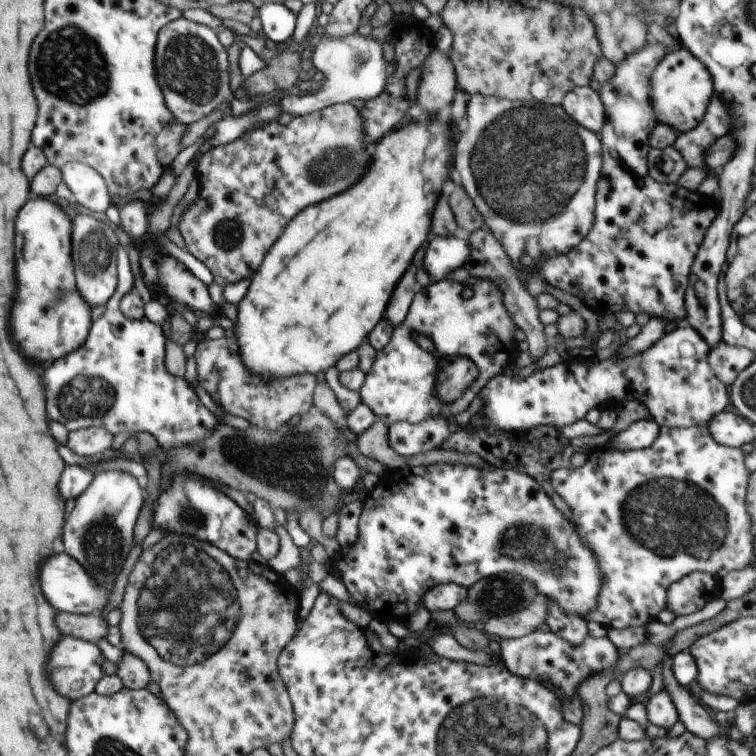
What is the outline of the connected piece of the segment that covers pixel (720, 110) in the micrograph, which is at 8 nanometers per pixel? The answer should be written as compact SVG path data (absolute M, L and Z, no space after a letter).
M713 93L700 124L693 130L677 136L673 148L680 152L687 163L687 168L702 168L706 176L708 174L718 175L718 170L712 170L706 164L706 152L716 140L729 134L734 128L734 122L730 120L730 114L726 108L728 106L720 104L720 100Z

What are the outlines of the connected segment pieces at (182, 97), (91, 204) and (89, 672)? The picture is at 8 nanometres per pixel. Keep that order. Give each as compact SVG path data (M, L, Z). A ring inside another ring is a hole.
M184 17L160 28L154 56L156 80L166 96L167 107L181 124L204 119L224 102L233 100L227 51L219 42L217 30Z
M68 162L60 170L74 201L84 210L92 210L92 213L103 216L112 205L112 194L103 176L94 167L80 162Z
M64 636L60 646L52 650L52 682L56 682L56 688L66 698L78 700L78 698L87 697L88 694L95 693L95 687L103 679L102 662L104 660L106 658L102 650L95 643Z

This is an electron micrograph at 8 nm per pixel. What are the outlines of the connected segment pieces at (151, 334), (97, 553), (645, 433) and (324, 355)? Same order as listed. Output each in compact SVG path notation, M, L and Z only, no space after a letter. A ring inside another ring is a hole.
M120 245L120 274L118 288L108 300L105 312L92 324L84 345L74 350L66 358L56 360L48 368L48 414L52 420L60 422L69 432L89 427L103 427L112 435L123 432L148 432L158 442L163 452L178 446L188 446L194 442L204 442L219 424L217 416L208 410L184 377L172 376L166 370L166 338L160 324L148 318L132 320L120 310L124 294L134 289L134 276L131 272L129 255Z
M102 470L93 475L94 480L84 494L80 494L74 510L68 516L68 530L64 530L62 544L72 558L95 576L96 582L113 587L132 550L132 532L144 504L145 488L127 472Z
M653 419L634 422L626 430L615 434L608 442L614 450L644 450L658 439L659 429Z
M438 116L411 121L390 131L373 145L368 174L350 186L348 192L308 206L288 222L237 305L234 338L242 364L246 364L252 374L276 380L300 376L302 372L316 376L336 366L340 358L367 339L370 330L382 320L398 280L428 238L432 210L452 174L452 146L454 134L450 124L442 122Z

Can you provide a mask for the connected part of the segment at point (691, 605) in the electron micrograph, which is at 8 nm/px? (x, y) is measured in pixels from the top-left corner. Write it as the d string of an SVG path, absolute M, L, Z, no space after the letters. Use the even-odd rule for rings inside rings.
M694 571L668 588L666 609L676 616L692 616L702 610L719 593L720 588L719 579Z

